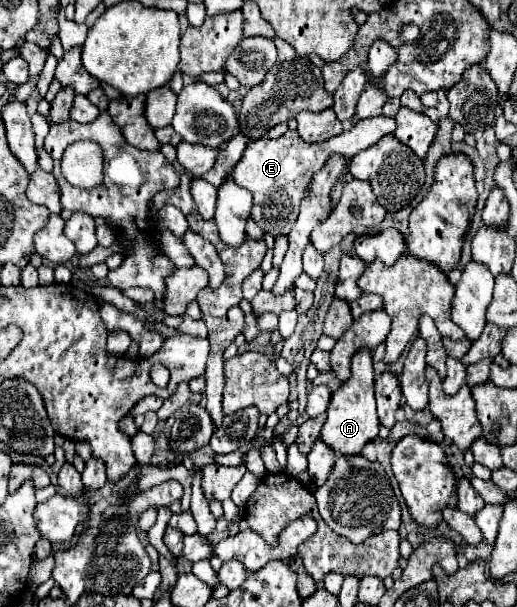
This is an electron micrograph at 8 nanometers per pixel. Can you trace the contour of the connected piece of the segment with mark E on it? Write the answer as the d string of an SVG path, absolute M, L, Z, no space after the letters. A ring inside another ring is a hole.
M366 83L356 107L356 117L362 121L358 121L354 127L340 133L338 137L328 139L326 143L306 143L300 139L296 131L286 131L286 135L282 135L280 139L260 137L246 147L240 163L232 173L232 179L236 185L246 187L254 195L252 217L264 233L272 233L274 237L290 233L298 217L300 203L310 187L310 177L314 177L314 173L318 173L332 155L356 155L358 151L376 145L380 137L394 131L394 119L376 117L382 115L382 105L386 101L388 97L380 87ZM366 117L376 117L376 119L366 119Z

